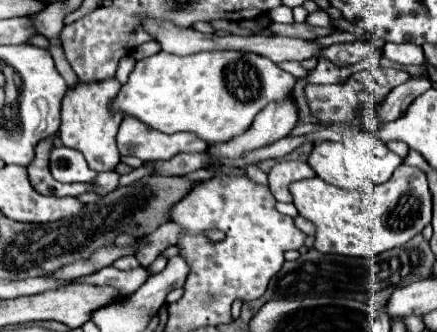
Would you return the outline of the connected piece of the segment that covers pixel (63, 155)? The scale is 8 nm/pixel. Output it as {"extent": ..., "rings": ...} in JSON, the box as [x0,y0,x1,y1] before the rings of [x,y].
{"extent":[49,146,97,182],"rings":[[[53,146],[49,168],[53,178],[59,182],[91,182],[97,176],[97,172],[87,166],[81,152],[67,146]]]}

